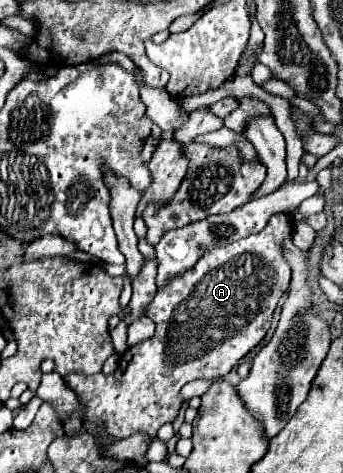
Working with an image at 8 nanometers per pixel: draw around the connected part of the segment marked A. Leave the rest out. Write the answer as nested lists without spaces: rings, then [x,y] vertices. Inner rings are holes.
[[[277,213],[271,217],[267,227],[251,235],[247,239],[239,239],[225,247],[207,249],[195,267],[175,275],[167,287],[159,287],[153,301],[147,305],[145,315],[155,323],[155,335],[129,347],[121,359],[115,373],[105,375],[99,372],[95,375],[85,373],[69,373],[63,375],[65,385],[77,395],[83,405],[81,421],[87,433],[91,433],[97,441],[99,453],[103,453],[103,431],[111,439],[125,439],[137,431],[157,433],[163,423],[169,423],[177,417],[183,397],[181,387],[193,379],[219,379],[225,377],[253,347],[257,347],[265,333],[271,327],[273,311],[277,307],[279,297],[289,287],[291,267],[283,259],[279,241],[293,233],[293,221],[287,213]]]

